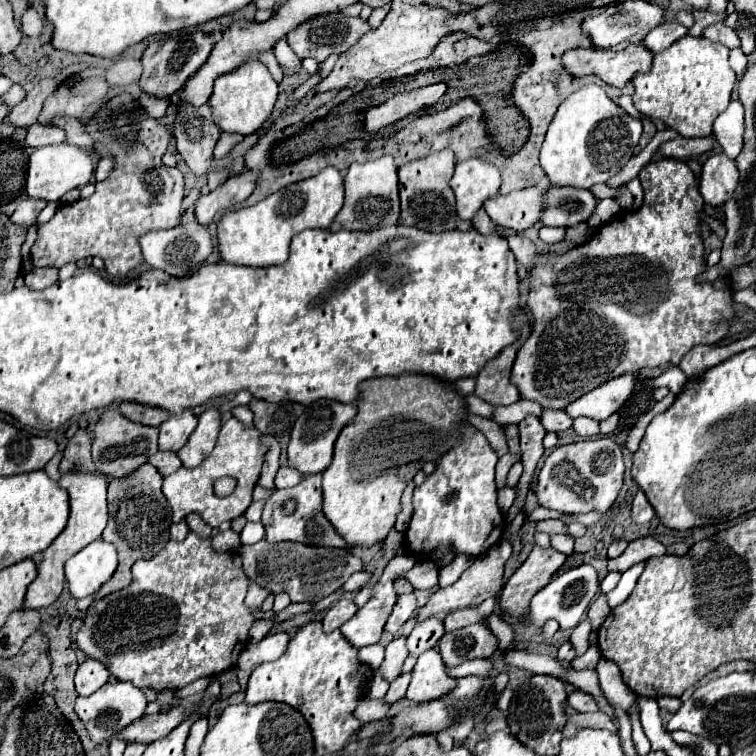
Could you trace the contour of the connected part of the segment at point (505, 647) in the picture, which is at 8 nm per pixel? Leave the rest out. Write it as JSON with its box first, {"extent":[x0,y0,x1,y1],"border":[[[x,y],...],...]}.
{"extent":[487,614,515,652],"border":[[[491,614],[487,620],[489,620],[489,626],[491,626],[491,632],[499,638],[499,644],[497,644],[499,650],[503,650],[503,652],[515,650],[515,632],[513,632],[513,628],[507,622],[499,620],[497,614]]]}

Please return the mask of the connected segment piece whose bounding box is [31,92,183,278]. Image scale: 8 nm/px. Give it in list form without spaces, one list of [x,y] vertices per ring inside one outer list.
[[[127,92],[107,100],[85,124],[85,130],[93,138],[93,152],[99,158],[111,156],[115,160],[113,172],[103,182],[97,182],[93,196],[73,204],[63,204],[49,222],[37,226],[39,232],[31,248],[31,260],[35,268],[61,268],[67,262],[101,256],[105,270],[113,278],[125,278],[143,262],[139,236],[179,224],[183,174],[161,162],[161,156],[171,142],[167,124],[151,118],[139,100],[133,100]]]

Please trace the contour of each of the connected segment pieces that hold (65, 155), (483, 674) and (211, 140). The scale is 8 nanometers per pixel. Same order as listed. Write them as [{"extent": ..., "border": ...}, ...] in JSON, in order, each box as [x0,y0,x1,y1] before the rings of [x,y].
[{"extent":[27,144,93,202],"border":[[[53,144],[35,148],[29,156],[29,168],[27,168],[27,194],[29,198],[45,200],[45,202],[59,202],[65,192],[73,188],[85,186],[93,178],[93,160],[91,156],[71,144]]]},{"extent":[447,658,493,678],"border":[[[479,658],[479,660],[471,660],[471,662],[463,662],[461,666],[455,666],[455,670],[447,668],[447,672],[453,678],[465,678],[465,676],[479,676],[479,678],[487,678],[493,672],[493,662]]]},{"extent":[173,104,221,176],"border":[[[207,104],[181,110],[173,124],[173,136],[177,142],[177,152],[195,176],[203,176],[215,166],[213,148],[221,136],[221,130],[215,126]]]}]

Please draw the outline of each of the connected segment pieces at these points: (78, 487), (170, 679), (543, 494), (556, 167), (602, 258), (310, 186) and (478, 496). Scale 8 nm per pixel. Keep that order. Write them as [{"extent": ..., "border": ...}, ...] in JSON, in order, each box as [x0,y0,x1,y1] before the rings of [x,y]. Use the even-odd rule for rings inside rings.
[{"extent":[23,472,109,610],"border":[[[71,472],[71,474],[63,474],[63,478],[59,480],[59,486],[67,490],[69,500],[71,500],[71,514],[69,514],[69,522],[65,526],[65,530],[61,532],[61,536],[43,552],[35,554],[33,562],[37,566],[37,578],[31,582],[31,586],[27,588],[27,596],[23,602],[25,610],[41,610],[51,606],[63,592],[65,586],[65,562],[77,554],[81,548],[85,548],[87,544],[95,542],[97,538],[101,538],[101,532],[107,526],[109,514],[107,514],[107,476],[105,474],[87,474],[87,472]]]},{"extent":[75,532,259,692],"border":[[[189,532],[187,538],[183,542],[175,542],[171,540],[163,552],[159,552],[155,558],[151,560],[139,560],[135,562],[133,566],[133,584],[119,590],[117,594],[111,594],[103,600],[95,600],[89,610],[87,610],[87,618],[83,622],[83,628],[79,630],[77,638],[75,638],[75,644],[79,646],[81,652],[85,652],[87,656],[91,658],[99,658],[111,672],[117,680],[131,680],[137,688],[153,688],[157,692],[163,692],[163,690],[177,690],[177,688],[183,688],[185,684],[197,680],[197,678],[211,678],[211,676],[217,676],[229,668],[233,668],[237,664],[237,658],[241,654],[241,650],[247,646],[249,642],[249,628],[253,626],[255,620],[259,620],[255,614],[249,612],[249,608],[245,606],[245,594],[247,594],[247,586],[249,586],[249,578],[243,574],[243,566],[241,566],[241,558],[237,552],[233,554],[221,554],[221,552],[215,552],[213,546],[211,546],[211,538],[199,538],[197,534]]]},{"extent":[535,438,625,514],"border":[[[595,438],[555,448],[547,456],[539,472],[535,492],[539,506],[567,514],[605,512],[607,508],[611,508],[613,500],[617,500],[617,494],[623,486],[625,464],[621,452],[605,452],[605,450],[619,450],[619,446],[611,438]]]},{"extent":[541,84,643,188],"border":[[[587,84],[581,90],[573,92],[567,100],[561,102],[555,118],[549,124],[545,142],[541,146],[541,168],[555,186],[573,186],[573,188],[591,188],[593,184],[605,184],[633,156],[635,146],[639,144],[643,126],[641,120],[631,118],[621,106],[617,106],[597,84]]]},{"extent":[511,154,735,410],"border":[[[659,154],[657,158],[651,158],[649,164],[645,164],[637,176],[641,180],[641,186],[645,190],[645,198],[643,204],[637,212],[629,212],[625,214],[621,220],[615,218],[607,224],[603,224],[597,234],[585,242],[583,246],[577,246],[561,256],[547,256],[547,254],[539,254],[539,258],[535,258],[533,270],[531,270],[531,292],[529,292],[529,300],[527,306],[531,310],[531,314],[535,316],[535,326],[531,336],[527,338],[527,342],[519,348],[513,370],[511,370],[511,382],[519,388],[521,398],[527,400],[535,400],[539,402],[543,408],[559,408],[563,410],[571,400],[581,398],[583,394],[591,392],[595,386],[601,386],[603,382],[609,382],[617,376],[623,376],[627,372],[637,372],[641,368],[657,368],[663,364],[673,364],[679,366],[679,362],[683,360],[683,356],[699,344],[717,344],[721,338],[727,336],[733,318],[735,318],[735,302],[733,302],[733,290],[715,290],[711,282],[701,282],[697,280],[697,276],[707,268],[707,262],[703,258],[703,240],[699,234],[699,226],[701,226],[701,212],[703,212],[703,200],[699,198],[699,182],[695,180],[695,174],[691,172],[691,168],[683,162],[683,160],[675,160],[675,158],[665,158],[663,154]]]},{"extent":[217,166,343,266],"border":[[[327,166],[317,176],[291,184],[261,202],[225,212],[217,222],[217,246],[221,260],[239,266],[283,264],[289,256],[289,242],[307,228],[329,228],[343,206],[343,176]]]},{"extent":[405,424,505,558],"border":[[[463,424],[461,430],[465,440],[437,462],[437,470],[413,494],[415,510],[405,534],[409,554],[451,550],[457,556],[475,558],[495,546],[505,530],[505,518],[497,506],[497,454],[479,430],[469,424]]]}]

